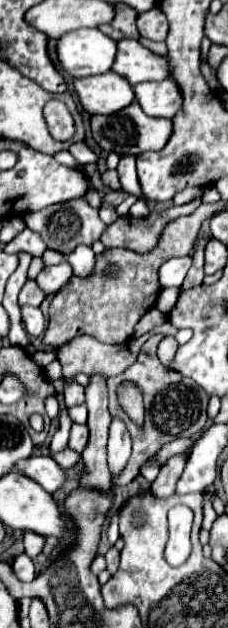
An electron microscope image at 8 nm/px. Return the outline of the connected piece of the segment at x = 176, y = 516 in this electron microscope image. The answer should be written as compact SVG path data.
M174 506L168 512L168 524L170 524L170 540L166 546L166 560L170 560L172 566L178 566L190 554L192 510L186 506Z

